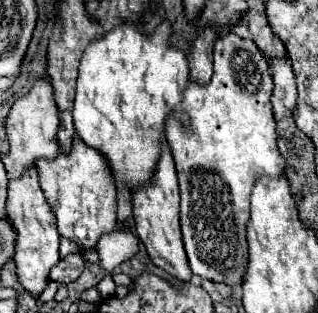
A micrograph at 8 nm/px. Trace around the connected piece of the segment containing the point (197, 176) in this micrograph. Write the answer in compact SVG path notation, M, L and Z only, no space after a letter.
M235 33L215 41L215 73L209 85L187 83L181 107L191 117L191 133L187 133L179 119L169 117L167 121L167 141L179 175L181 187L181 231L185 241L185 251L189 257L191 271L207 281L225 283L235 287L243 283L243 271L247 271L247 219L249 197L255 181L259 177L283 177L285 159L277 149L275 117L271 107L273 79L269 73L269 63L257 51L251 39L241 39Z

